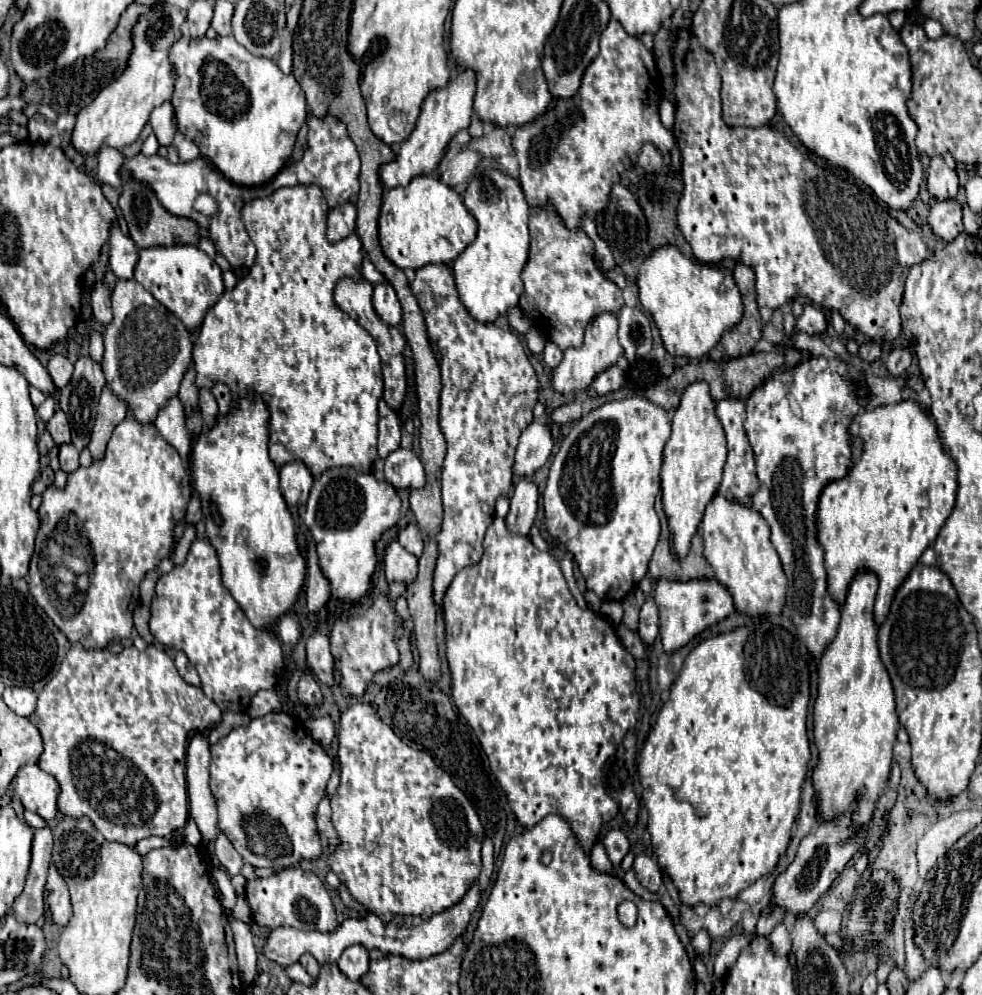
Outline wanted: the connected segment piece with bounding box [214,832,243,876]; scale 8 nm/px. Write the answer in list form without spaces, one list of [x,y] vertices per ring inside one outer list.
[[[221,832],[221,834],[217,836],[217,840],[215,840],[214,855],[217,860],[221,862],[221,866],[223,866],[231,876],[239,874],[239,870],[241,870],[241,866],[243,866],[243,858],[237,854],[237,850],[235,850],[233,844],[225,838],[223,832]]]

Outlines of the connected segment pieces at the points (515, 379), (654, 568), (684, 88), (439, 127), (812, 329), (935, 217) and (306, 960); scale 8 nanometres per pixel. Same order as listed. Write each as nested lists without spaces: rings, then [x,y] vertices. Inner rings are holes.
[[[429,264],[417,270],[417,276],[411,284],[413,296],[417,296],[419,308],[425,318],[427,336],[437,342],[441,354],[441,430],[447,440],[447,456],[443,460],[443,528],[439,532],[439,560],[435,568],[435,602],[441,608],[443,594],[451,584],[453,576],[475,562],[483,554],[483,536],[487,526],[495,516],[495,500],[509,494],[513,486],[513,454],[519,442],[521,432],[533,420],[533,406],[539,396],[539,382],[535,370],[529,362],[529,356],[523,350],[519,334],[509,328],[499,328],[497,324],[475,322],[465,306],[459,302],[455,280],[447,264]]]
[[[660,494],[655,500],[655,511],[661,522],[661,536],[659,536],[659,542],[655,546],[653,558],[649,562],[651,576],[655,580],[665,578],[665,580],[679,580],[679,582],[687,582],[687,580],[695,580],[695,578],[713,578],[715,574],[713,574],[711,566],[707,564],[707,560],[703,558],[703,538],[699,534],[695,534],[689,556],[679,560],[671,552],[669,530],[667,530]]]
[[[685,28],[677,34],[673,58],[677,76],[677,116],[673,134],[681,150],[681,176],[685,184],[679,200],[679,228],[697,260],[719,262],[723,258],[733,258],[753,268],[759,306],[775,310],[795,296],[805,296],[823,310],[839,310],[845,322],[865,336],[875,336],[873,340],[899,338],[903,330],[899,304],[905,276],[913,264],[931,258],[933,250],[917,232],[903,228],[891,218],[887,208],[871,194],[849,180],[815,166],[781,132],[775,132],[769,126],[727,126],[721,116],[721,76],[715,58],[703,50],[697,38]]]
[[[463,70],[447,88],[437,88],[425,98],[411,136],[405,142],[401,142],[395,160],[381,166],[381,182],[385,182],[385,190],[389,190],[391,186],[399,186],[399,182],[409,182],[415,176],[429,174],[437,168],[449,140],[459,130],[469,128],[473,114],[473,96],[475,96],[475,74],[471,70]]]
[[[807,304],[803,314],[797,318],[797,330],[805,334],[821,334],[827,328],[827,318],[821,310]]]
[[[941,200],[931,208],[929,224],[943,240],[955,240],[963,232],[963,206],[957,200]]]
[[[303,954],[299,962],[301,962],[301,966],[309,972],[309,976],[311,976],[311,978],[315,978],[315,976],[319,974],[319,962],[317,962],[311,954]]]

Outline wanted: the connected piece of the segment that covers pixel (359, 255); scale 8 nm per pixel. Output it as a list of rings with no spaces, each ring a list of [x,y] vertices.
[[[291,186],[275,190],[271,196],[255,198],[245,202],[241,210],[241,220],[257,248],[255,264],[251,266],[249,274],[241,278],[233,290],[223,292],[223,296],[213,304],[203,320],[203,326],[199,330],[199,336],[193,346],[193,366],[195,366],[195,384],[197,388],[213,388],[215,382],[223,382],[229,386],[233,400],[245,398],[247,392],[257,392],[267,410],[269,410],[269,456],[275,466],[283,466],[287,462],[303,462],[309,466],[309,472],[319,478],[325,470],[335,466],[353,466],[357,472],[371,472],[373,462],[377,458],[377,402],[383,396],[383,378],[381,378],[381,358],[377,352],[377,344],[373,342],[371,334],[361,328],[355,320],[351,320],[335,302],[333,302],[333,290],[335,284],[345,276],[361,276],[361,264],[363,264],[363,252],[361,252],[361,240],[357,234],[349,234],[347,238],[339,242],[329,242],[325,232],[327,222],[327,202],[321,194],[319,186]]]

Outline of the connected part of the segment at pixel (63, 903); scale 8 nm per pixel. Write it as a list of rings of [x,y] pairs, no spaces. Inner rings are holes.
[[[55,866],[49,868],[45,888],[49,892],[47,894],[47,904],[49,904],[49,910],[51,910],[51,918],[59,928],[63,928],[65,922],[69,922],[69,918],[71,918],[71,902],[69,902],[67,884],[63,882],[63,878],[57,872]]]

